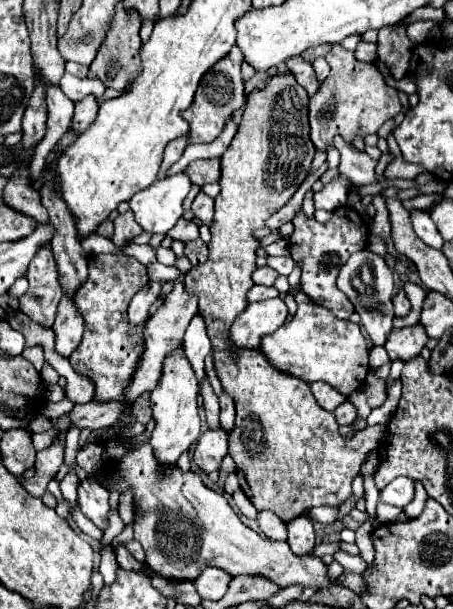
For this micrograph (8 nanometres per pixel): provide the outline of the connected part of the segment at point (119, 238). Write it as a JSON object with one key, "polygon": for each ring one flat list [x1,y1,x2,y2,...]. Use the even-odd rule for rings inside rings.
{"polygon":[[127,211,127,213,123,213,123,215,119,215,119,217,115,219,115,233,113,233,111,241,113,241,113,245,115,245,117,249,123,249,125,245,129,245,131,239,135,239,135,237,141,235,141,233,143,233,143,229,141,229,141,225,135,221,133,211]]}

